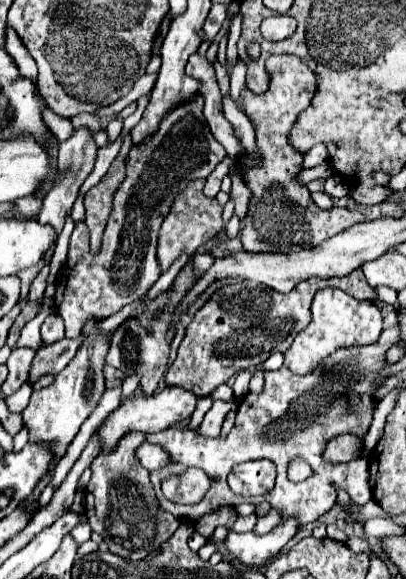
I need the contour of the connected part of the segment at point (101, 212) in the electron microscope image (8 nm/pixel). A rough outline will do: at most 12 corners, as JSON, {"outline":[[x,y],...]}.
{"outline":[[126,133],[108,173],[84,199],[90,251],[98,253],[112,199],[126,177]]}

